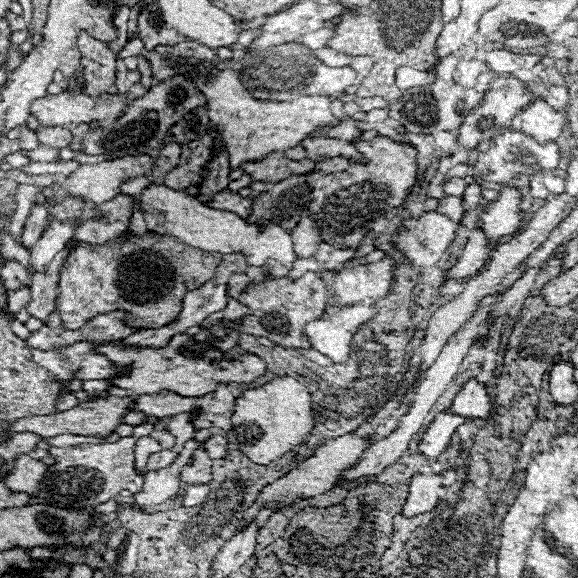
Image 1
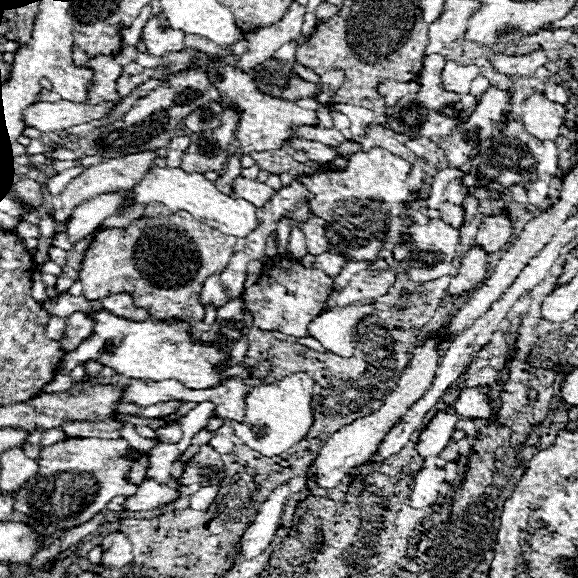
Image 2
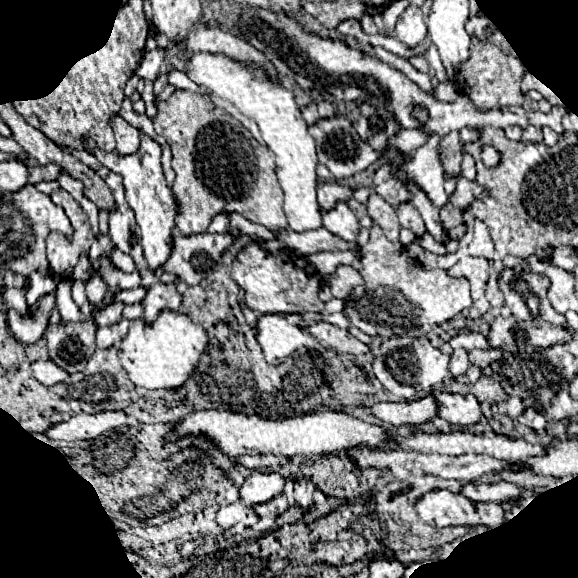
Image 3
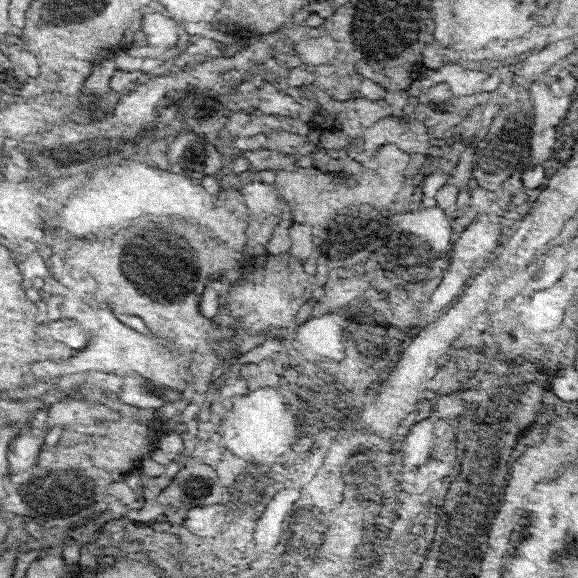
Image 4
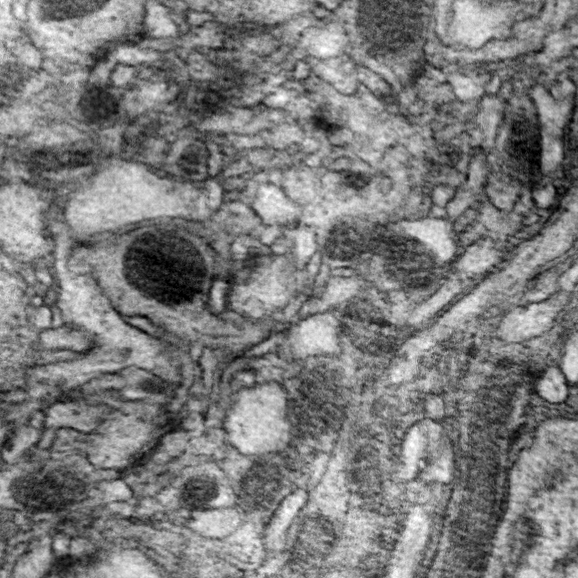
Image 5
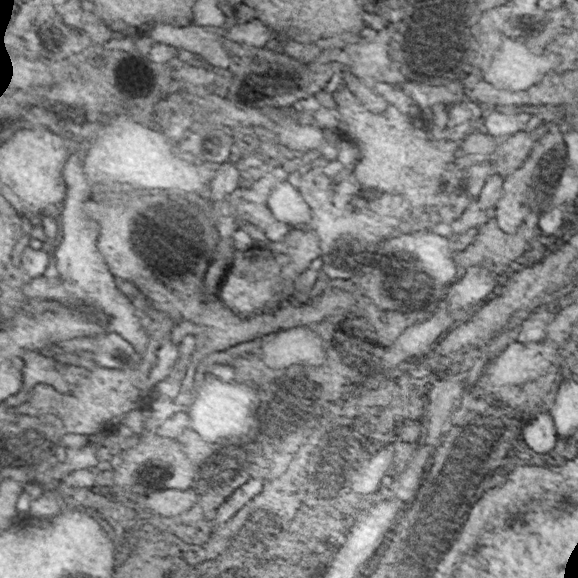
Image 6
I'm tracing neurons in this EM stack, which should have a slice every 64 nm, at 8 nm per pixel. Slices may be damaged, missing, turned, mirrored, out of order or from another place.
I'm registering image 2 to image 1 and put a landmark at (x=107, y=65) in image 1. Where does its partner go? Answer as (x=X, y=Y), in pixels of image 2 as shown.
(x=104, y=71)

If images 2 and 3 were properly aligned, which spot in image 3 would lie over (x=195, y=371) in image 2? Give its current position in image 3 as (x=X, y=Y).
(x=161, y=256)

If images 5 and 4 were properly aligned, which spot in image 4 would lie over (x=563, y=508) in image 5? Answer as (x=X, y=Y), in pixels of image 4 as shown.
(x=561, y=501)

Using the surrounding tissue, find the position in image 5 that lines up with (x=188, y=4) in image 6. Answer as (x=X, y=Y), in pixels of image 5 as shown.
(x=138, y=21)

